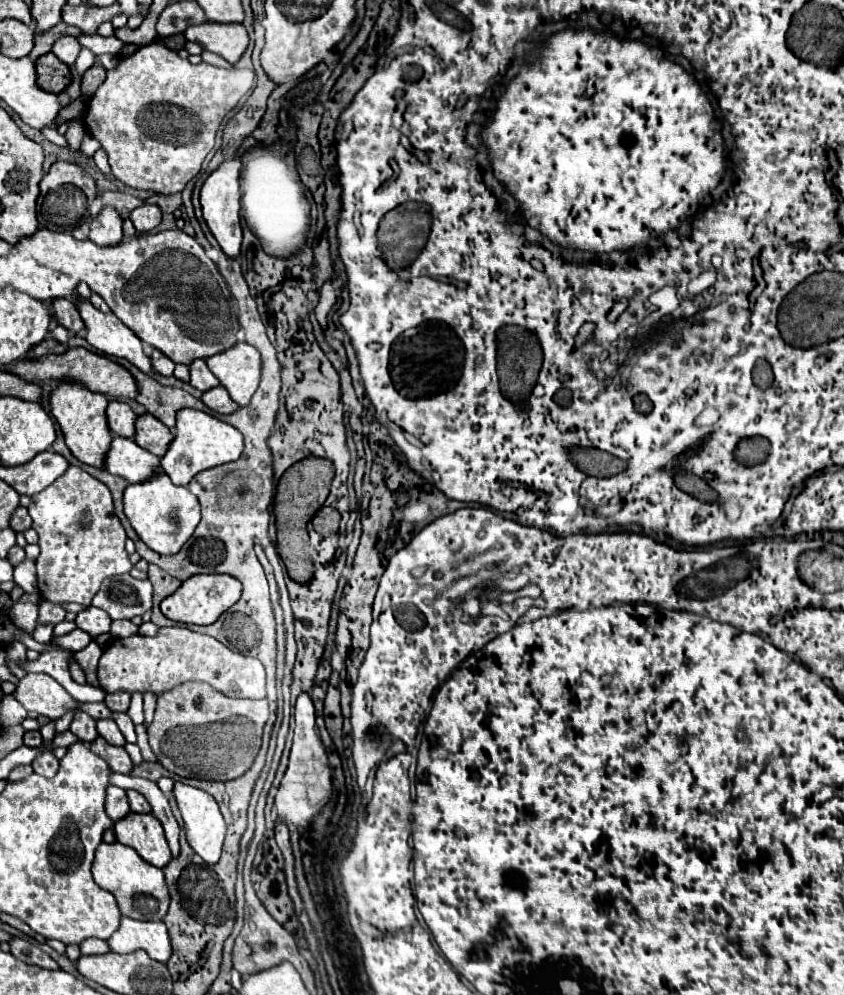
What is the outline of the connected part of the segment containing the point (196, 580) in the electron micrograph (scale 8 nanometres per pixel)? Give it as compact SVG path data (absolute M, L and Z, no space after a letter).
M194 575L182 583L182 587L166 597L160 605L162 613L180 623L194 623L194 625L210 625L214 623L226 609L230 609L242 595L242 583L232 575Z

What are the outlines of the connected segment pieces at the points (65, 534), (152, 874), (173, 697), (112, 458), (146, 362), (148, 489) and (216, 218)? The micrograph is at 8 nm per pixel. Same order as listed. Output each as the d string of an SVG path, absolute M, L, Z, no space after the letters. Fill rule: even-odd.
M68 467L46 491L36 493L28 513L32 517L32 529L38 533L40 555L36 567L42 599L52 603L82 603L88 607L106 577L128 573L134 567L124 549L126 531L114 515L108 487L80 467Z
M118 841L112 845L100 843L92 863L92 875L100 887L108 889L116 897L118 907L126 917L140 921L162 921L168 913L170 895L162 869L146 863L142 857L138 857L138 853L134 853L132 847L126 847Z
M186 681L158 697L154 721L146 733L150 749L166 771L204 781L232 781L254 763L268 715L266 699L226 697L202 681Z
M114 437L110 451L106 455L106 471L112 475L120 475L130 483L146 481L146 477L154 477L154 469L162 469L160 457L154 457L134 439Z
M76 301L86 325L86 341L108 357L128 359L142 373L152 377L152 361L142 349L142 341L114 315L104 315L90 301Z
M166 473L156 475L152 481L128 485L124 491L124 515L138 537L160 555L174 555L192 537L200 523L200 503L188 487L174 485Z
M238 155L228 157L218 165L216 171L210 173L210 177L204 181L202 191L200 191L200 203L202 203L202 213L204 219L220 243L222 251L228 257L238 257L240 255L240 243L242 243L242 227L240 227L240 169L242 169L242 159Z

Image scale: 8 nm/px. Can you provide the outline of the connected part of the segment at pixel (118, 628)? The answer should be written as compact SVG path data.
M112 621L112 637L132 637L134 633L138 633L138 627L132 621Z

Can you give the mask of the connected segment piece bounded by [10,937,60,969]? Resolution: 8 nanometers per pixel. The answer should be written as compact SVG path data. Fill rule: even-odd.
M18 937L12 939L10 949L14 957L18 957L20 961L26 961L28 965L38 965L42 969L60 969L60 965L48 953L44 953L40 947L36 947L26 939L18 939Z

